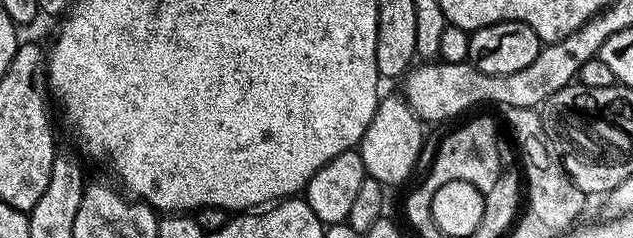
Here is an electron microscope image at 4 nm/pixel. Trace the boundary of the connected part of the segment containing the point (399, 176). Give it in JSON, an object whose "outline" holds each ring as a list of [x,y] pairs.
{"outline":[[[380,97],[379,107],[357,149],[368,175],[383,183],[384,187],[399,186],[415,170],[419,153],[423,150],[424,123],[413,112],[407,99]]]}

